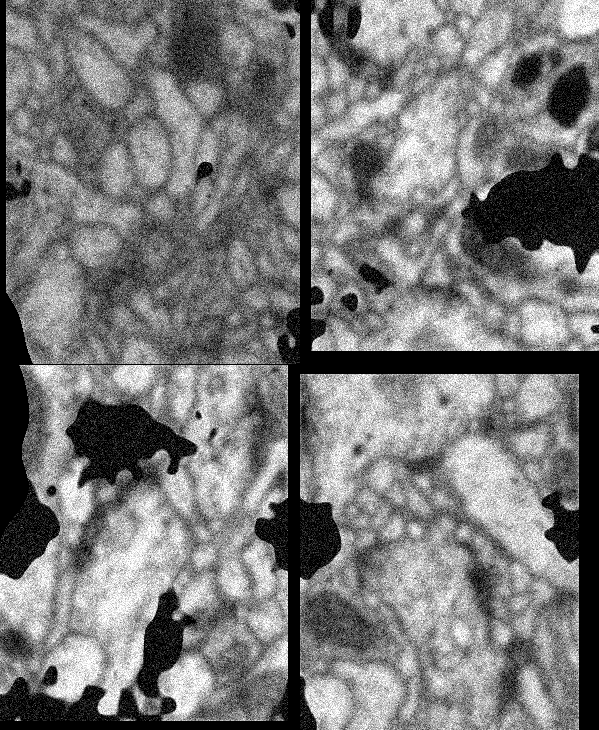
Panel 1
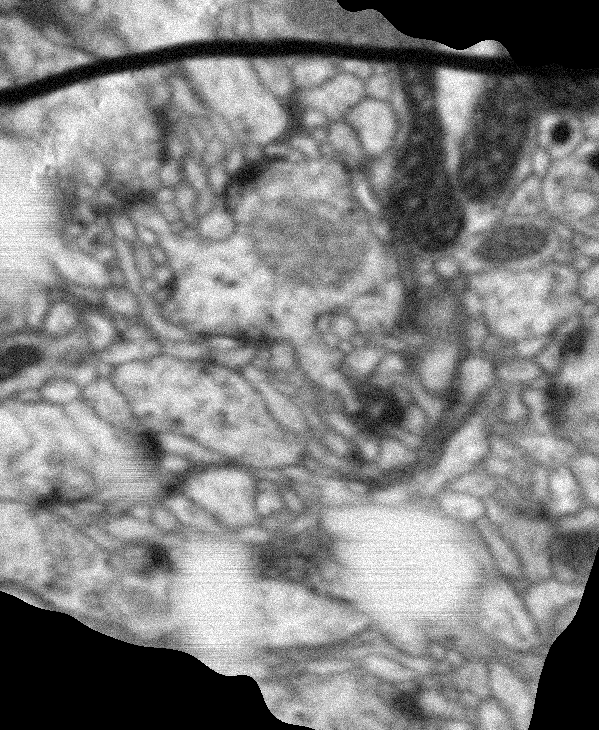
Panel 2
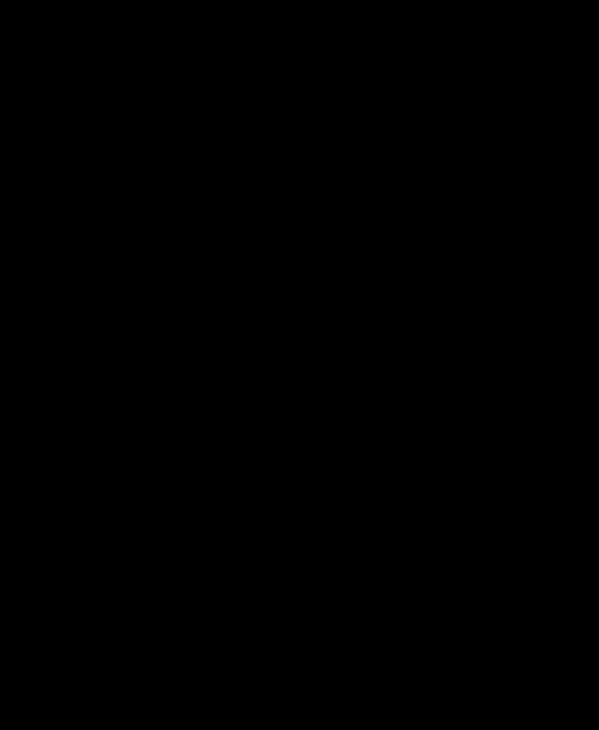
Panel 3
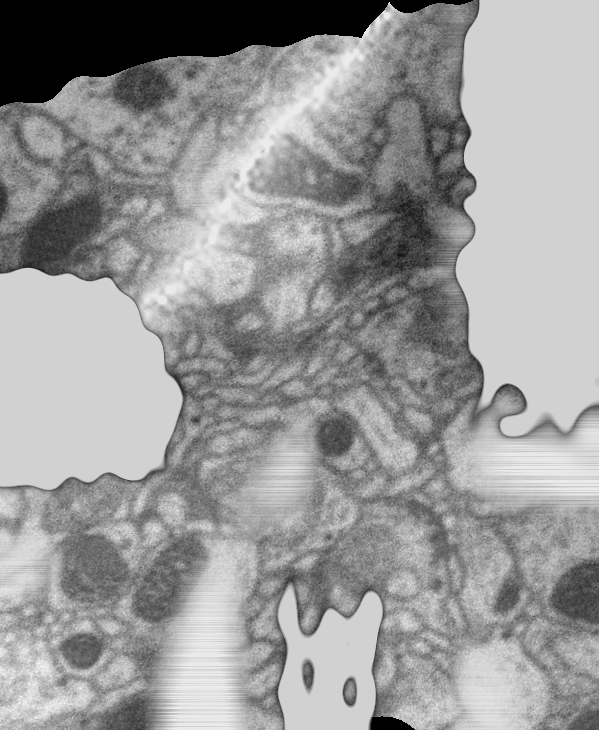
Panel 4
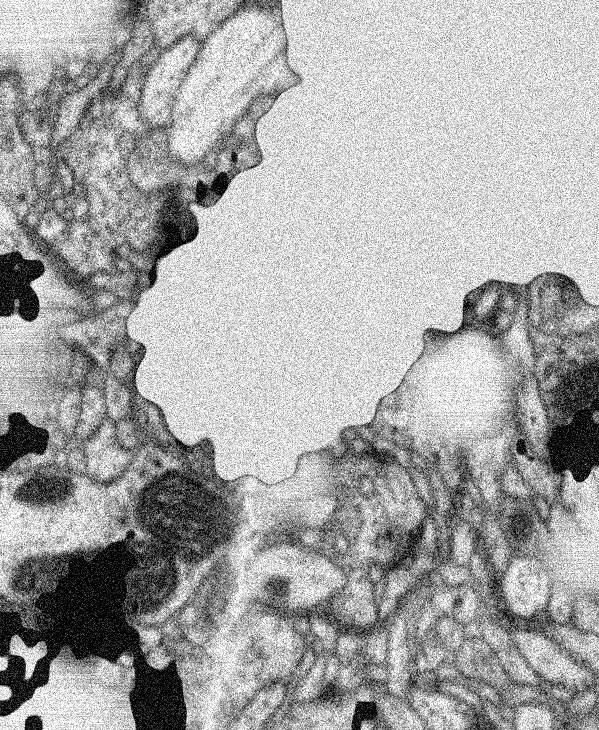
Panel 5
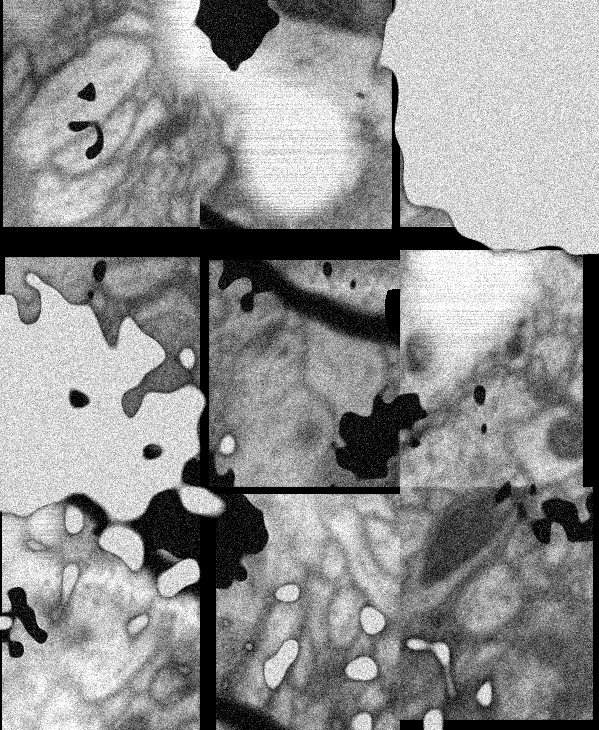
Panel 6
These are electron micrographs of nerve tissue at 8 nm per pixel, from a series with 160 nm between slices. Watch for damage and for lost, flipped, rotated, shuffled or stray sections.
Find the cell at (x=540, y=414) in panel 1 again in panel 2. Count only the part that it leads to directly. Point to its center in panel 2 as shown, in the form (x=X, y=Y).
(x=333, y=100)

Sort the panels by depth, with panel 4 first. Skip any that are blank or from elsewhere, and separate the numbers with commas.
4, 6, 5, 2, 1

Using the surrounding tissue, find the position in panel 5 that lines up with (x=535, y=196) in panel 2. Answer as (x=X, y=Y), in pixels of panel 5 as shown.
(x=177, y=630)

